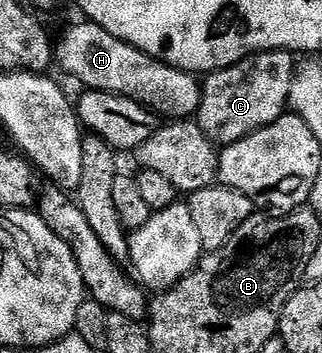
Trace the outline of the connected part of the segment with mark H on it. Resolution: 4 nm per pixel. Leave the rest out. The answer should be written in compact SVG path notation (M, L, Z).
M81 21L70 27L56 43L56 63L74 79L79 79L83 88L91 91L107 91L123 95L132 101L149 107L155 115L170 121L186 121L197 116L202 83L189 71L169 67L159 59L153 59L136 49L131 43L112 37L100 25Z

